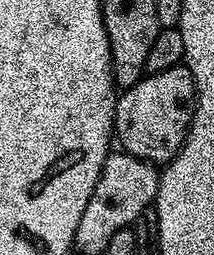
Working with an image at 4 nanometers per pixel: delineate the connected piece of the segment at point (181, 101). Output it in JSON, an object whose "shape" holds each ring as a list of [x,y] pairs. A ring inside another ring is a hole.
{"shape":[[[184,64],[142,77],[139,83],[124,90],[117,99],[115,137],[118,142],[121,140],[120,148],[157,167],[172,161],[189,133],[196,99],[193,76]]]}

